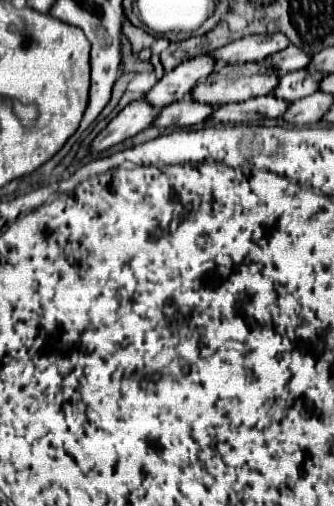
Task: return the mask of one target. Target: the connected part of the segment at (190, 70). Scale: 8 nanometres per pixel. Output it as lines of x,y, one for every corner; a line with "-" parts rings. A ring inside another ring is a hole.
210,54
194,56
182,64
178,64
172,72
164,74
162,80
144,96
152,106
164,108
172,102
188,98
188,92
196,86
196,82
204,80
204,76
210,76
218,68
218,60

